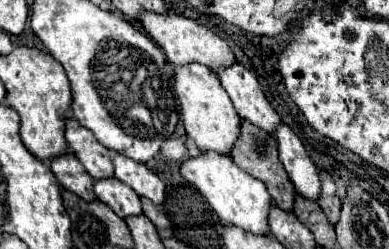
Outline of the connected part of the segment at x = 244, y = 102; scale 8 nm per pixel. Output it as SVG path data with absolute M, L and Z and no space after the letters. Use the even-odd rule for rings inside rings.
M237 63L229 69L221 69L219 81L227 91L227 95L231 97L241 119L275 135L275 129L281 119L277 111L271 107L271 103L267 101L253 73L249 73L241 63Z

